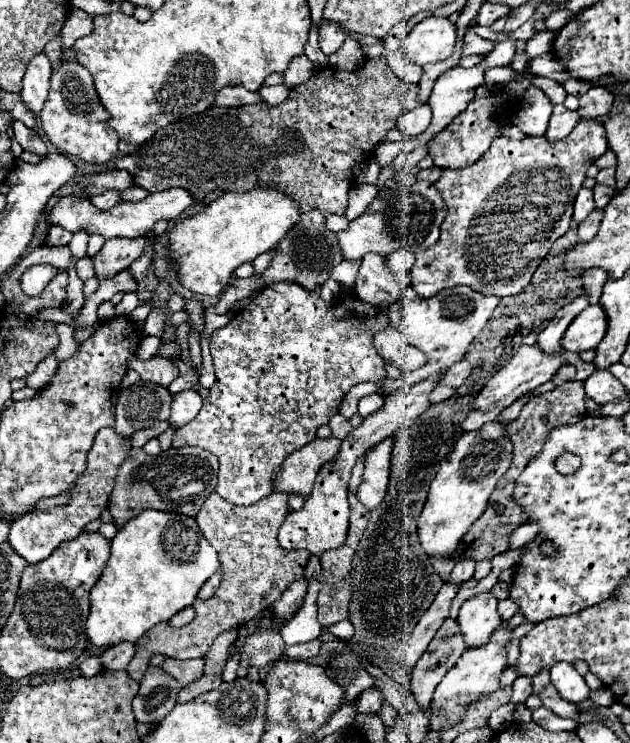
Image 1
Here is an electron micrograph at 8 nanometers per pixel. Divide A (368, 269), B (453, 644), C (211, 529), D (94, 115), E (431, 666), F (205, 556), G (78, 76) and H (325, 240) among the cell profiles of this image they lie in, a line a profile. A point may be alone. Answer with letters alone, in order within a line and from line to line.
A
B E
C
D G
F
H

